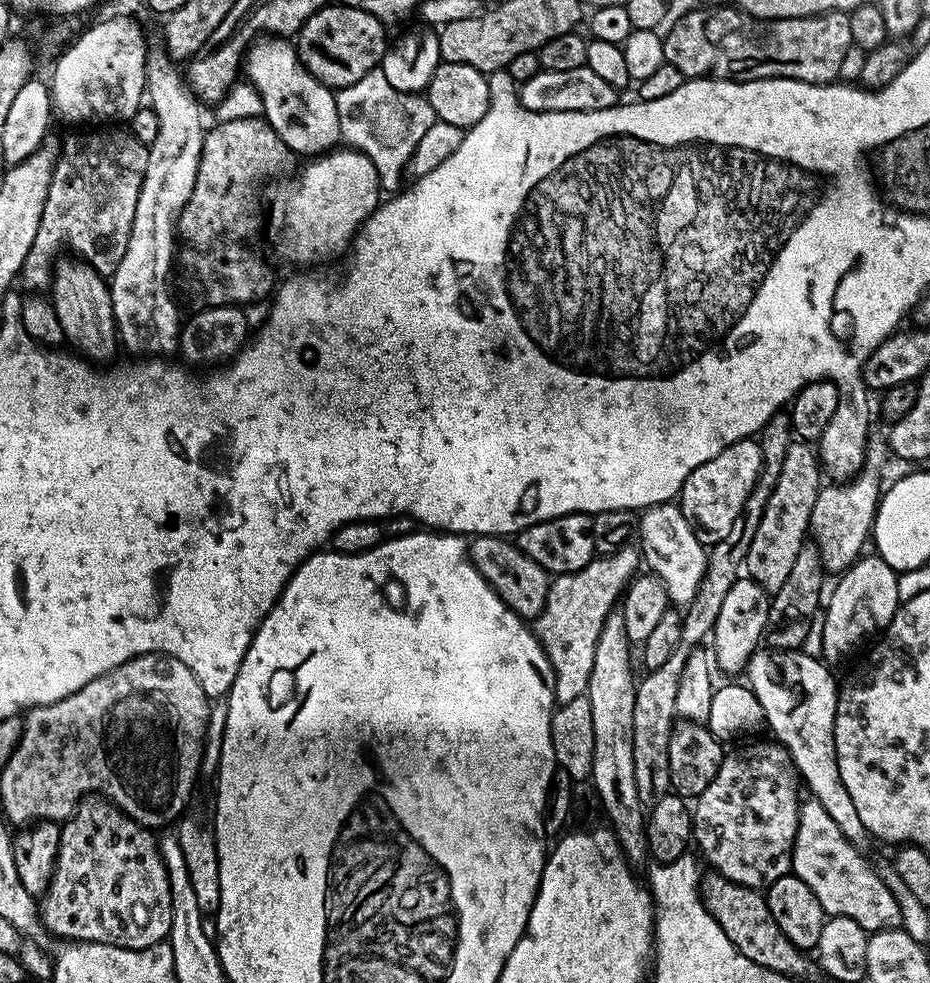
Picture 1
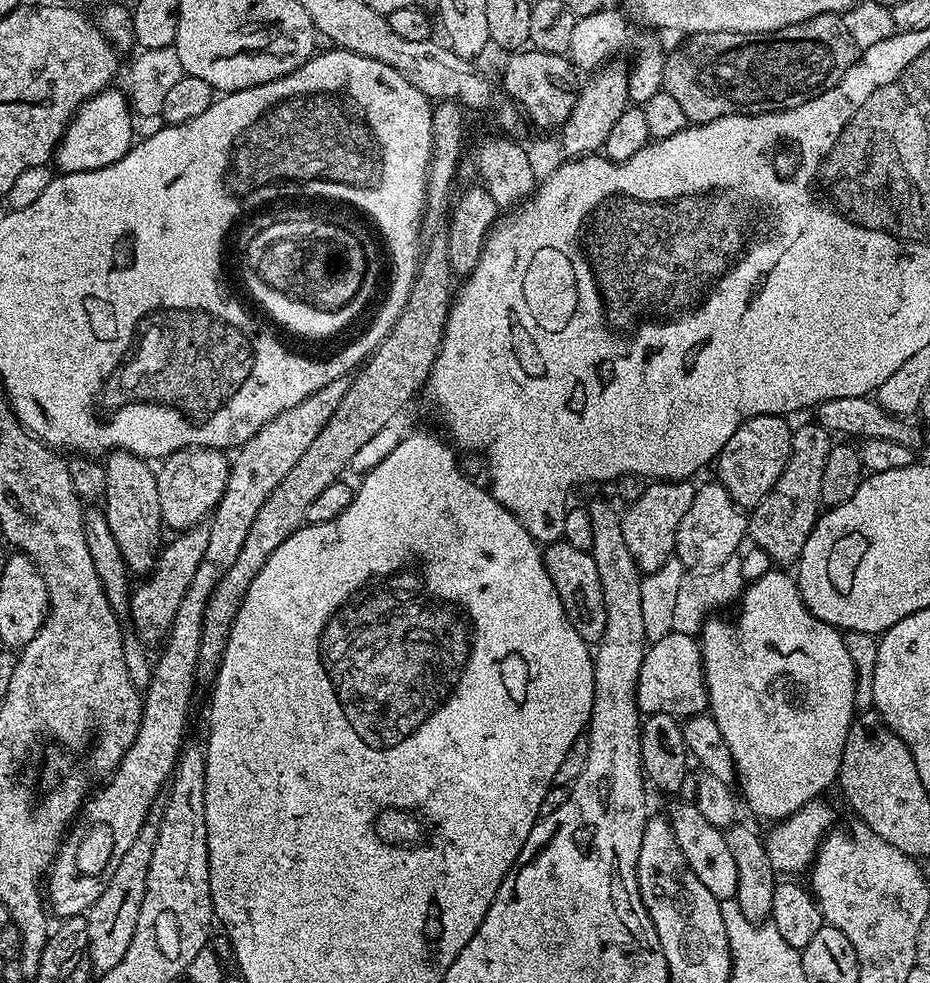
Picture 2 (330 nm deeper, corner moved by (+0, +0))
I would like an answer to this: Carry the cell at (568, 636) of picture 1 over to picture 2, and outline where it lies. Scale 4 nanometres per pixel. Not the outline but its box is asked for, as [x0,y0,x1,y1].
[620,479,697,574]

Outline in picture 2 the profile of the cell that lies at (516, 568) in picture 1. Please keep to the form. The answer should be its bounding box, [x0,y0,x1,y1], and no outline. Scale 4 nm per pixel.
[543,542,606,646]

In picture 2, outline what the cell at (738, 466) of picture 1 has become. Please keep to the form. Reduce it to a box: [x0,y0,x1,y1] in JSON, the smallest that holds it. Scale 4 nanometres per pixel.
[714,416,794,510]

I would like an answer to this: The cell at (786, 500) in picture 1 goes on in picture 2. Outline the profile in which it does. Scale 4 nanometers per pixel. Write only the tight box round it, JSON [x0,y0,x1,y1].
[747,422,833,565]

